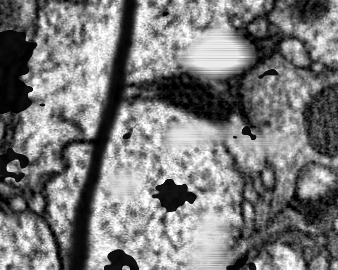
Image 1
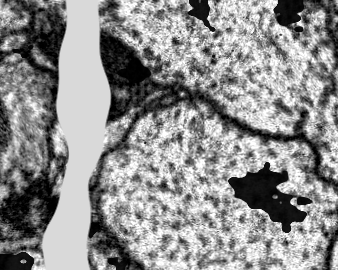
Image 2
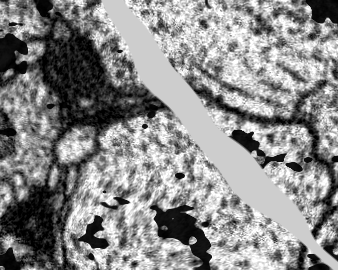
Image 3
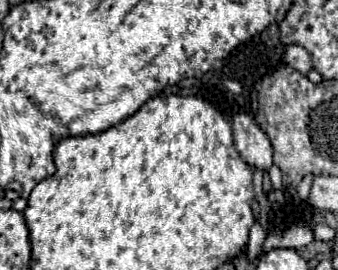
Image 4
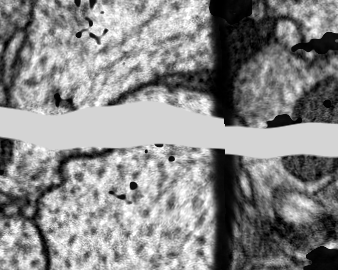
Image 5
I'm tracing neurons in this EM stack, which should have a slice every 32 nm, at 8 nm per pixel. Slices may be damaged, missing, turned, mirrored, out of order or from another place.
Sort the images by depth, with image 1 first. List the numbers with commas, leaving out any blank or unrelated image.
1, 5, 4, 3, 2

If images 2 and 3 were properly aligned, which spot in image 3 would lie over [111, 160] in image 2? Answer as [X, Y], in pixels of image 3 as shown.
[90, 163]

